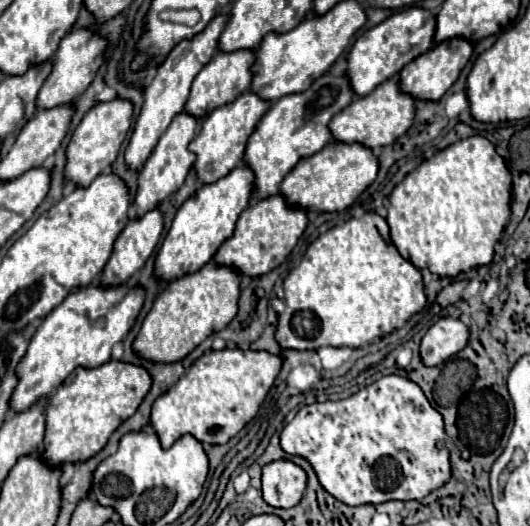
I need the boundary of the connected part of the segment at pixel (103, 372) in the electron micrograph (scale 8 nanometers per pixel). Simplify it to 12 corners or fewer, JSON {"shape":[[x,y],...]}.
{"shape":[[142,366],[74,370],[46,404],[42,460],[84,462],[150,390]]}

